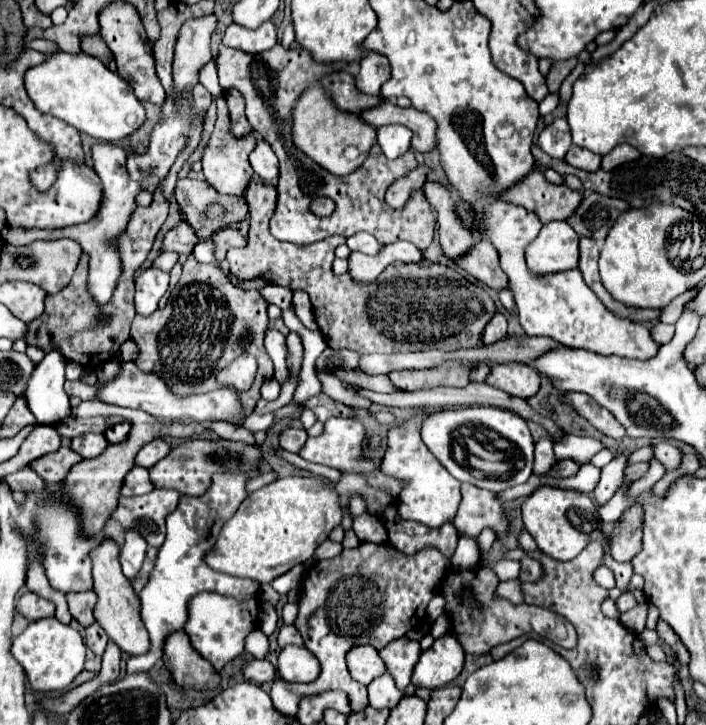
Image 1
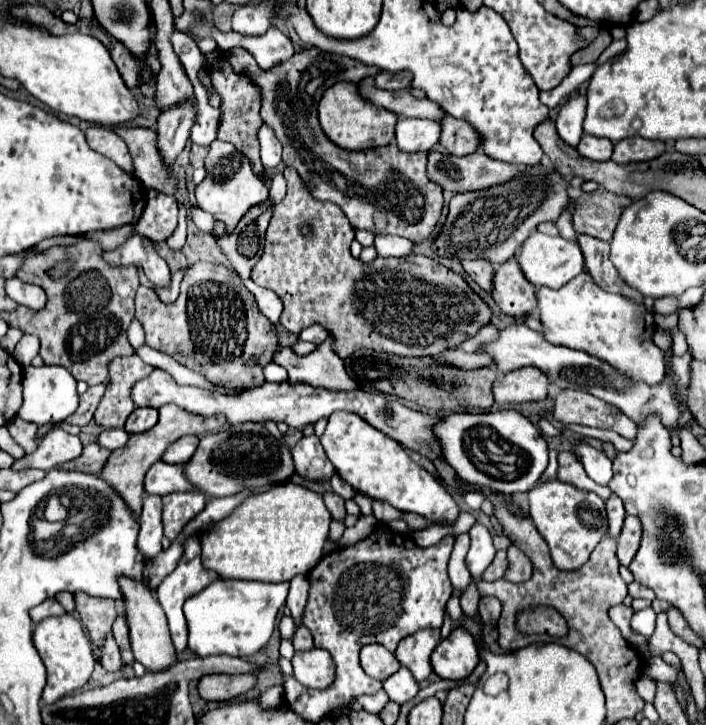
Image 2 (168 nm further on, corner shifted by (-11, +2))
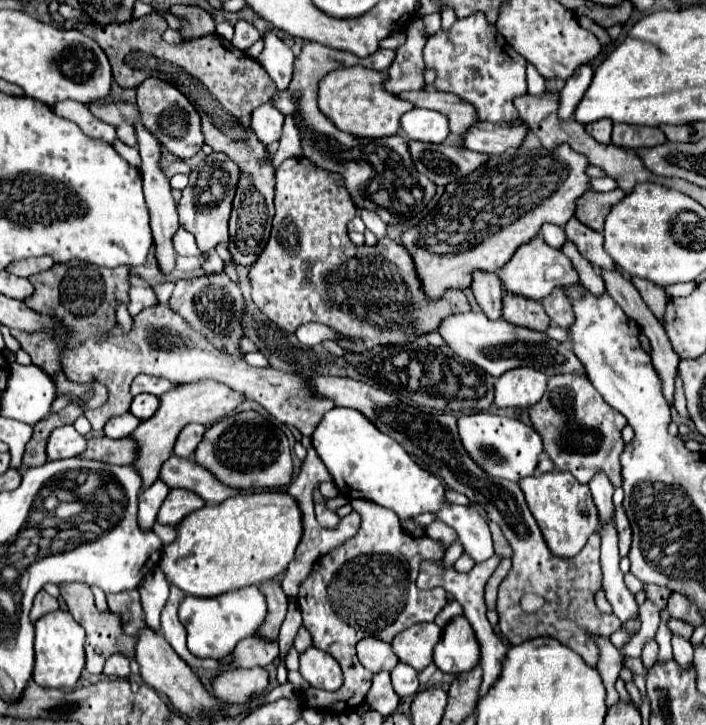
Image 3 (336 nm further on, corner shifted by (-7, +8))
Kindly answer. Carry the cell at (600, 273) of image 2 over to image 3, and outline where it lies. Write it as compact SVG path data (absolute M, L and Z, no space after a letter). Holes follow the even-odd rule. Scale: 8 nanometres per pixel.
M571 218L565 224L565 234L567 234L567 240L571 240L577 246L579 254L587 258L595 268L615 270L615 262L603 248L603 234L587 228L577 218Z

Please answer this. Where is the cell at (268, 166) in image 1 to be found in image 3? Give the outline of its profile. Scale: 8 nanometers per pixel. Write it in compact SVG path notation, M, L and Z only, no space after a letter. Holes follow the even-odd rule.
M267 102L253 110L251 130L259 136L259 140L263 140L263 144L269 146L281 138L283 120L285 120L283 112L279 112L273 102Z

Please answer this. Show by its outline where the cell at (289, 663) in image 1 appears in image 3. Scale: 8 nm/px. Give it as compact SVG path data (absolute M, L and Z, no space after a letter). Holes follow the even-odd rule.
M311 646L299 656L299 662L301 662L301 668L299 668L301 676L313 688L331 690L331 692L341 688L343 674L341 674L341 668L339 668L337 660L331 654Z

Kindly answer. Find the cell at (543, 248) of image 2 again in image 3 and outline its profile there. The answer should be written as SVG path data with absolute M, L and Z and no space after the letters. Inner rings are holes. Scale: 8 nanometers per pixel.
M541 236L523 244L513 254L513 258L497 272L497 276L499 276L501 288L505 292L511 292L511 294L517 294L517 296L523 296L523 298L529 298L529 300L537 300L537 302L543 300L547 294L551 294L551 290L555 286L579 284L579 276L577 276L577 272L571 264L571 260L563 252L547 246Z

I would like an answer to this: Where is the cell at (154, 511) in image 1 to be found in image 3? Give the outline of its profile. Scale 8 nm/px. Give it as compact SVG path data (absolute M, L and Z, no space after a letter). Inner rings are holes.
M171 490L159 508L157 522L177 526L187 514L205 506L205 500L189 490Z

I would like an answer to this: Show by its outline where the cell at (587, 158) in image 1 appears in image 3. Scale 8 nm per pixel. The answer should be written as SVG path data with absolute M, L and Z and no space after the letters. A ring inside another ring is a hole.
M597 120L595 124L587 124L585 128L597 142L601 142L601 144L611 142L611 128L613 128L611 120Z

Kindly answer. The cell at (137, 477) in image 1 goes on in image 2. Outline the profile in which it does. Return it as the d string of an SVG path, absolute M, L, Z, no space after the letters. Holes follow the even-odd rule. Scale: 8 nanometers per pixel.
M155 462L155 466L151 466L151 470L145 476L145 492L163 496L179 490L193 490L193 486L183 474L183 466Z

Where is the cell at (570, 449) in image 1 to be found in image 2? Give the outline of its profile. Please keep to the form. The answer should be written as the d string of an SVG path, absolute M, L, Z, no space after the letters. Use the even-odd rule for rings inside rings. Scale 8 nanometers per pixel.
M561 452L559 454L559 474L557 474L557 478L567 482L567 484L573 484L577 488L591 490L591 492L599 494L603 500L607 500L609 494L611 494L611 490L607 486L595 486L595 482L591 482L587 478L587 472L583 470L583 464L575 458L573 452Z

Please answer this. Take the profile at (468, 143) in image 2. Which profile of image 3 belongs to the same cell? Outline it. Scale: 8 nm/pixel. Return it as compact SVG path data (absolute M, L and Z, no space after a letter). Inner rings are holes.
M519 118L511 124L479 122L465 134L465 148L483 154L503 154L509 148L519 148L527 134L529 128Z

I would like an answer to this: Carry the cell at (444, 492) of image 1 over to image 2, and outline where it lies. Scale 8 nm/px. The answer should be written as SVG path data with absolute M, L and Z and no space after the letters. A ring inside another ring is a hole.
M459 534L455 538L455 546L453 546L451 560L449 560L449 578L451 578L453 590L457 594L461 594L463 588L467 588L471 584L471 574L465 566L467 550L469 550L469 534Z

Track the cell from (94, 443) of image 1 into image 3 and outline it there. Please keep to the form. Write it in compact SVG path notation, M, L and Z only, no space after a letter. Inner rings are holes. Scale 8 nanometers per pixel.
M127 412L127 414L123 414L123 416L111 418L111 420L105 424L103 432L105 432L107 438L127 438L139 424L141 424L141 420L135 418L135 416L131 416L131 414Z

